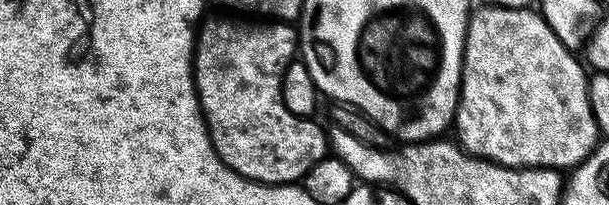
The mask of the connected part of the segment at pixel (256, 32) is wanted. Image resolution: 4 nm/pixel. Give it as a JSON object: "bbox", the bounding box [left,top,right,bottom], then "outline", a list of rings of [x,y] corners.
{"bbox":[193,18,329,186],"outline":[[[209,18],[197,30],[193,77],[213,148],[226,166],[251,182],[265,182],[268,186],[298,183],[314,165],[328,157],[329,138],[315,120],[293,116],[283,103],[283,73],[297,58],[296,27],[278,20],[230,22],[227,18]]]}

